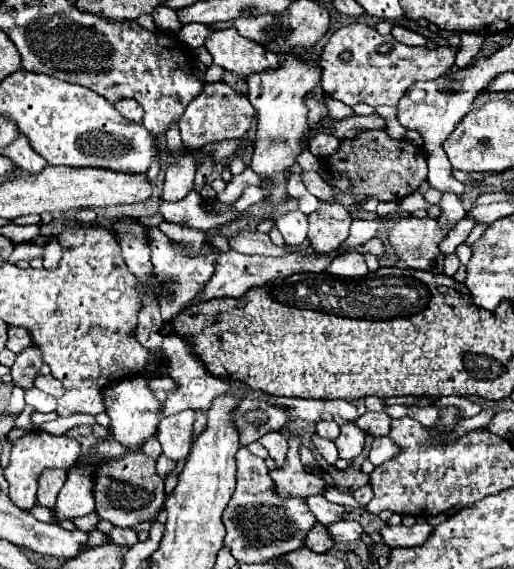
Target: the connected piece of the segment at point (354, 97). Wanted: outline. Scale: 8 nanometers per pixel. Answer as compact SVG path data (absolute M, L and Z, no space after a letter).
M351 22L339 28L323 48L319 60L321 90L349 106L359 102L369 106L397 106L413 82L443 76L453 66L455 54L457 48L453 46L439 46L437 50L429 50L425 46L405 46L391 34L381 36L375 28L363 22Z

